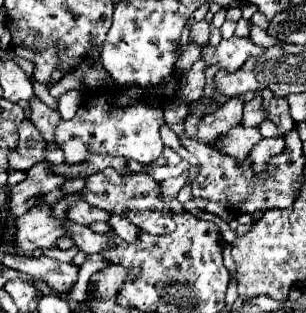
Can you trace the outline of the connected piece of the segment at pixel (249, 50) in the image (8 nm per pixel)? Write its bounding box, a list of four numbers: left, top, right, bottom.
[200,35,264,71]

